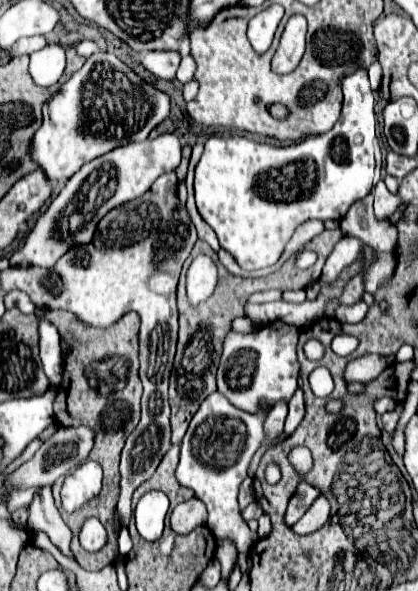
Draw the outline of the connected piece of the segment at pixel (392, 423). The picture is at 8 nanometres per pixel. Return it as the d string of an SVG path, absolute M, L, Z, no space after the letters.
M398 403L398 407L390 413L384 413L382 415L382 423L384 423L384 429L388 431L388 433L394 433L394 429L396 429L396 425L398 425L398 417L400 417L400 413L402 413L402 403Z

